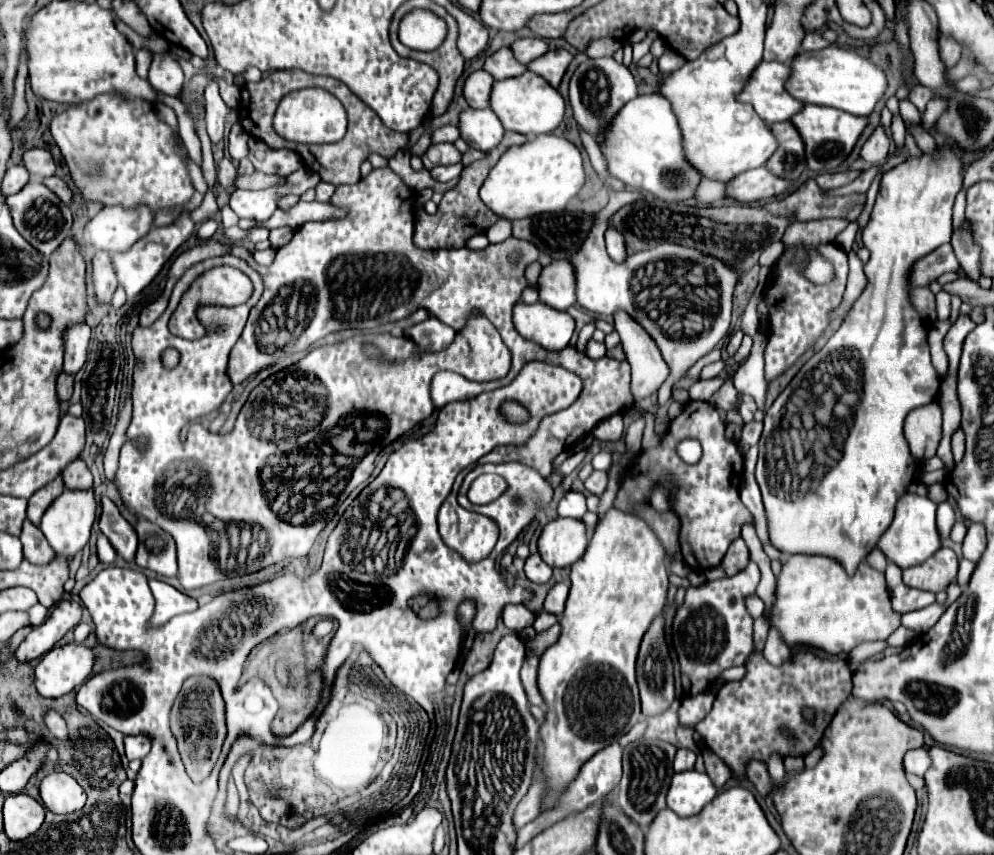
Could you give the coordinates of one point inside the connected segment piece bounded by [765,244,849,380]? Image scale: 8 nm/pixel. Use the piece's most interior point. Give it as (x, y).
(807, 306)

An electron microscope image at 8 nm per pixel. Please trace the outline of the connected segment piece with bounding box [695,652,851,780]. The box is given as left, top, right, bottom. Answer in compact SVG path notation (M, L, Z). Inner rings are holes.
M797 652L793 658L775 668L763 654L751 654L747 658L747 676L739 682L727 682L715 698L713 710L695 726L705 744L717 754L731 770L735 778L747 780L747 762L767 762L771 754L779 756L805 756L821 740L829 726L837 706L851 694L851 670L845 660L821 660L811 652ZM811 706L817 714L815 724L803 720L801 710ZM781 728L793 732L795 740L789 740Z

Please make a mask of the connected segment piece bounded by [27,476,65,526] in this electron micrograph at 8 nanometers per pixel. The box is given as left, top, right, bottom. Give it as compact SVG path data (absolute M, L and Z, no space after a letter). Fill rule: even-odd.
M57 476L53 482L49 482L47 486L43 486L41 490L37 490L31 498L29 498L29 506L27 506L27 518L37 526L41 522L43 512L49 508L49 504L65 490L63 486L63 478Z

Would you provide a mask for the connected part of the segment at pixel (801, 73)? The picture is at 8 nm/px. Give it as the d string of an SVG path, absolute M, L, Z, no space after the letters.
M827 46L821 50L797 54L791 60L791 74L785 82L785 90L803 104L817 104L817 106L831 106L853 116L869 116L883 96L887 86L885 74L867 58L859 56L857 52L843 50L837 46Z

